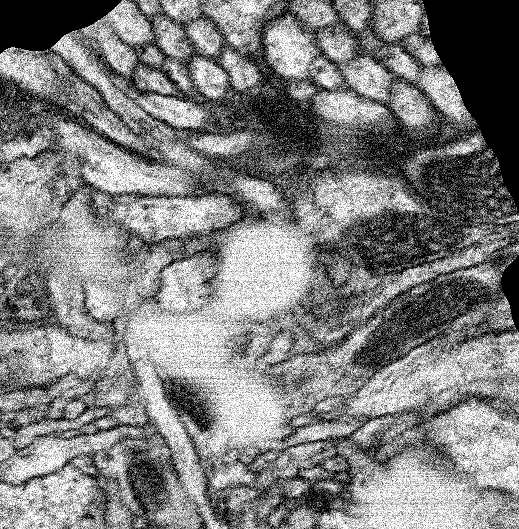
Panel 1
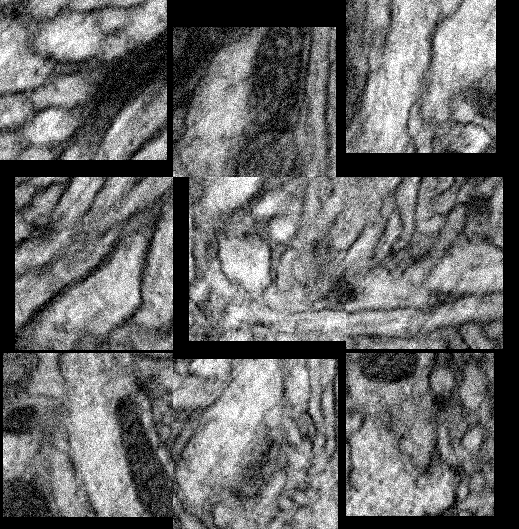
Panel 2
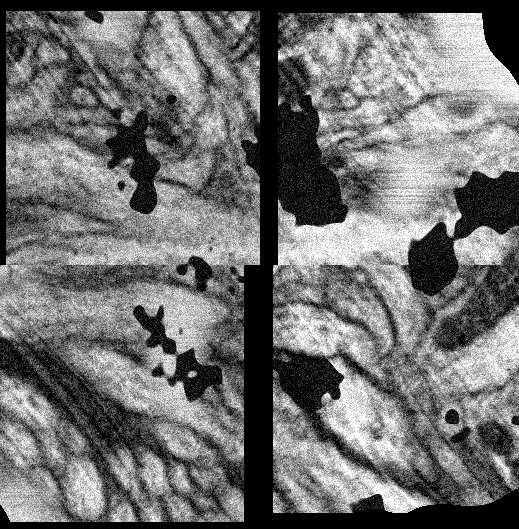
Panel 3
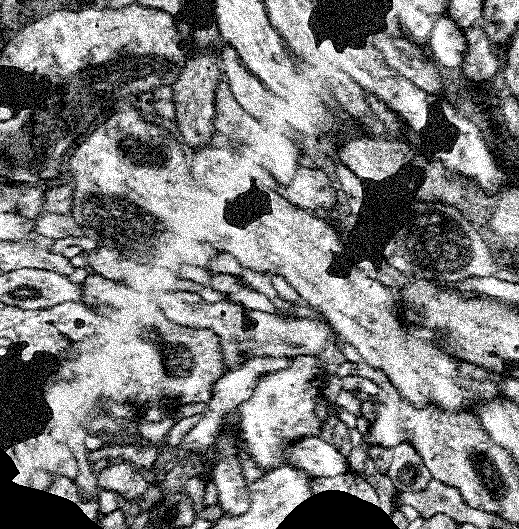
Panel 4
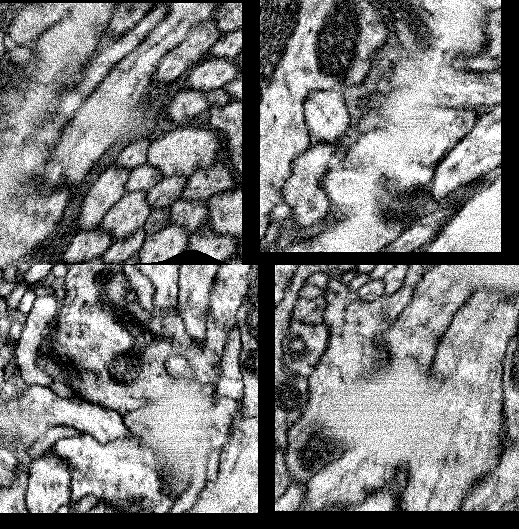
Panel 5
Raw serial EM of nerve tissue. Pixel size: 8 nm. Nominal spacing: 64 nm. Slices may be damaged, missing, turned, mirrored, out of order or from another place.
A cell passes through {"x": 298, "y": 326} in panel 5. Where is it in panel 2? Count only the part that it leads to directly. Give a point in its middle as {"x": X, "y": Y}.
{"x": 486, "y": 104}

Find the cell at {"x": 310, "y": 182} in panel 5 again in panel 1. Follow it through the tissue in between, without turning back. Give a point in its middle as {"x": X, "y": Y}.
{"x": 184, "y": 287}

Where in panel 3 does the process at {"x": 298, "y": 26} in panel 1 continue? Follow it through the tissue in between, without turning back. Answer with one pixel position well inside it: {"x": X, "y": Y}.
{"x": 84, "y": 492}

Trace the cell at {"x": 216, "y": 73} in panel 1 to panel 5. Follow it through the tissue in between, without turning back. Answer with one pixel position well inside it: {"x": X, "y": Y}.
{"x": 211, "y": 73}

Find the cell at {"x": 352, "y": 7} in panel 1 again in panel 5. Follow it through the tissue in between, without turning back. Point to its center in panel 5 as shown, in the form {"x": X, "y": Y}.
{"x": 192, "y": 215}

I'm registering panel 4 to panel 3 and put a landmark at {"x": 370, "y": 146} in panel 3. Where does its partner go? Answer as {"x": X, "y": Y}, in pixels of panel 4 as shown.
{"x": 119, "y": 277}

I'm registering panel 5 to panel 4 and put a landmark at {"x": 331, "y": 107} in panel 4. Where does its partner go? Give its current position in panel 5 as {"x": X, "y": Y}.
{"x": 405, "y": 219}

